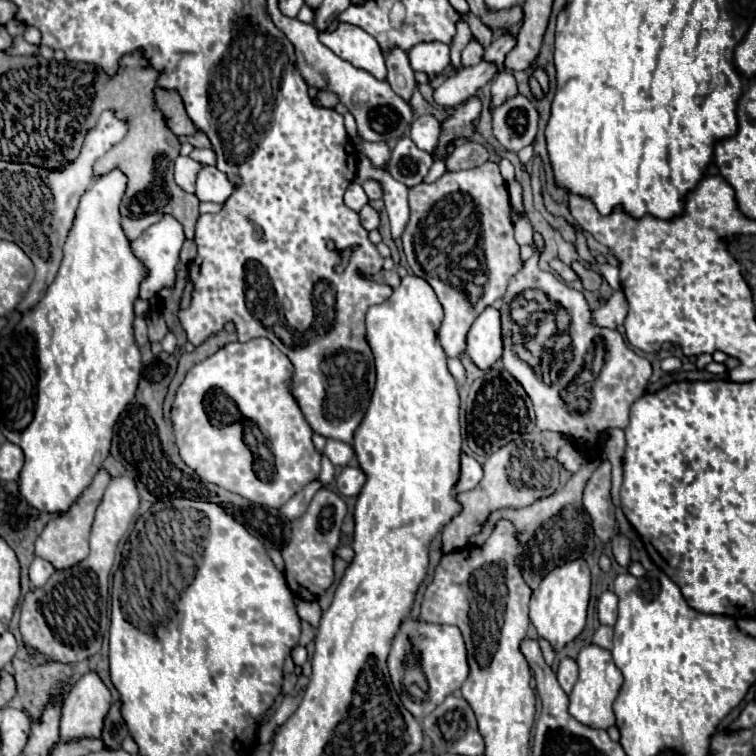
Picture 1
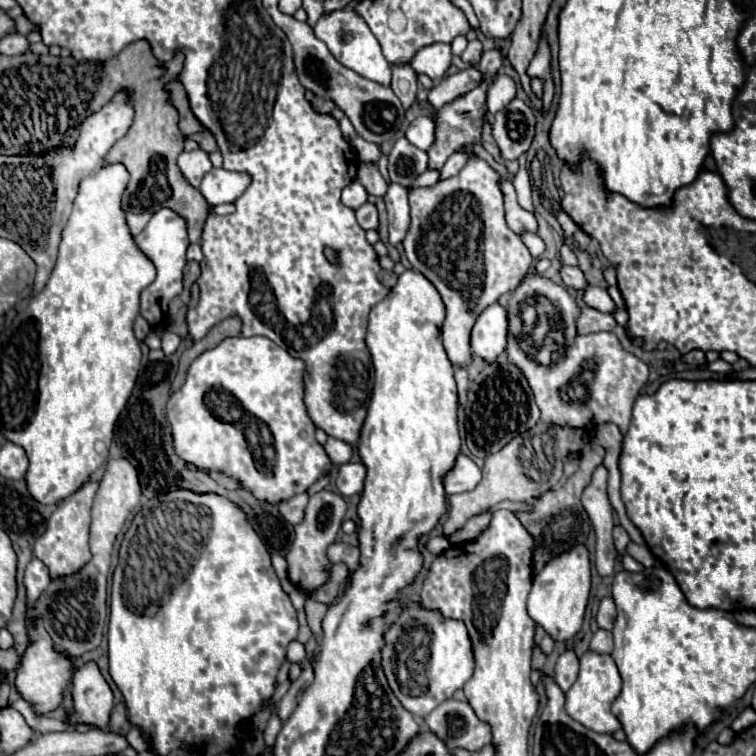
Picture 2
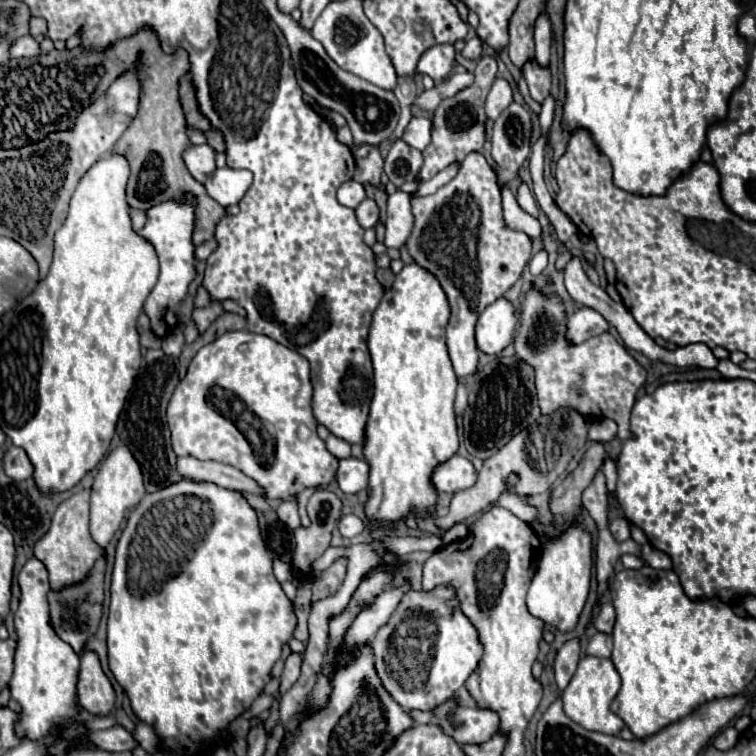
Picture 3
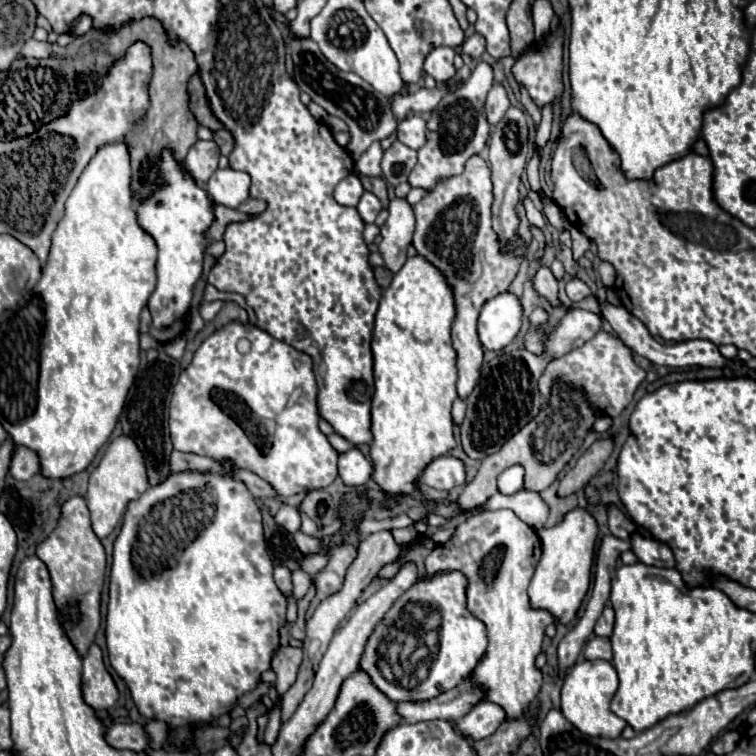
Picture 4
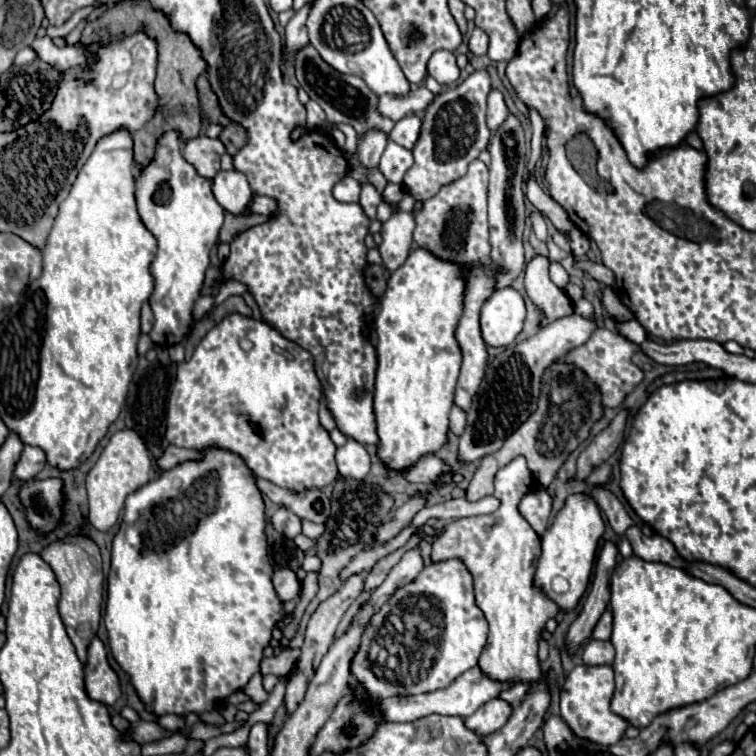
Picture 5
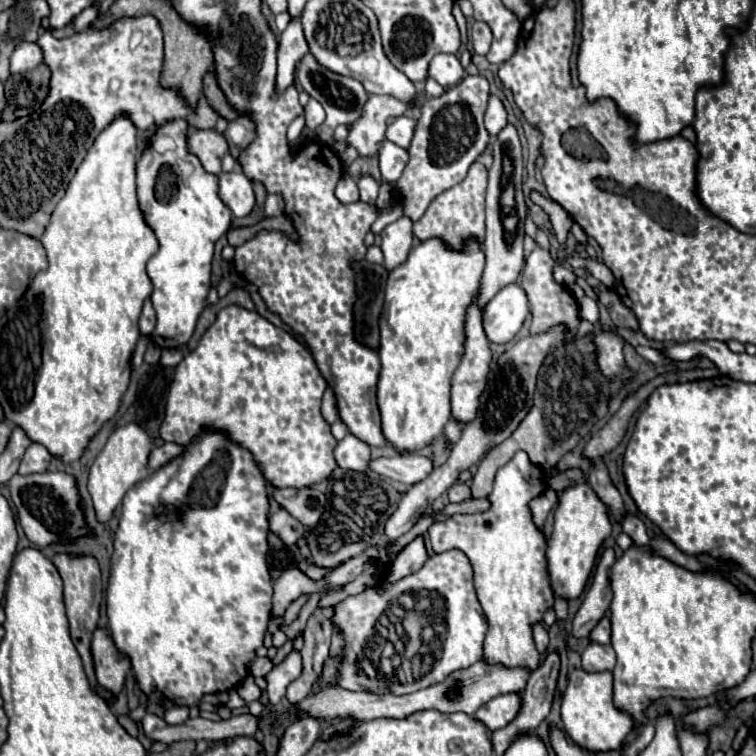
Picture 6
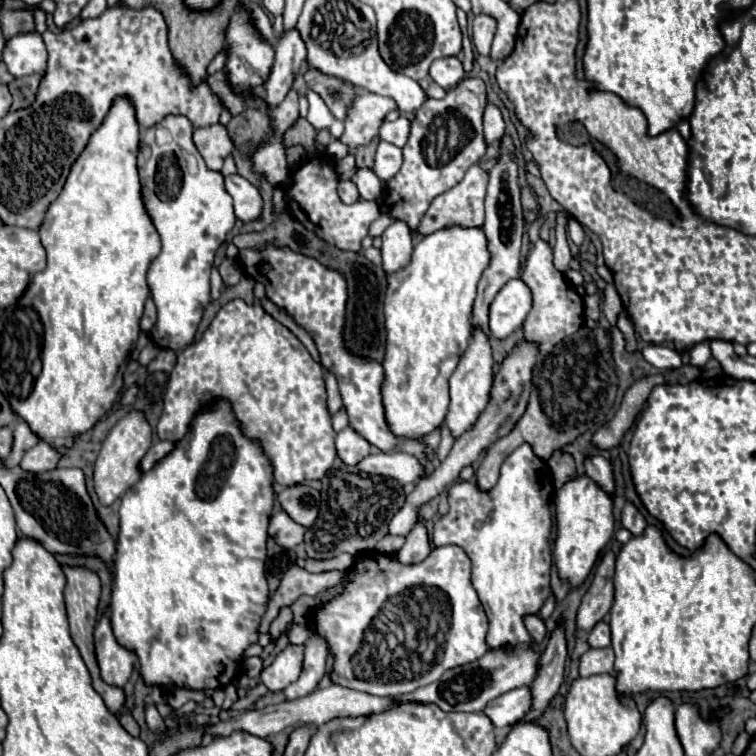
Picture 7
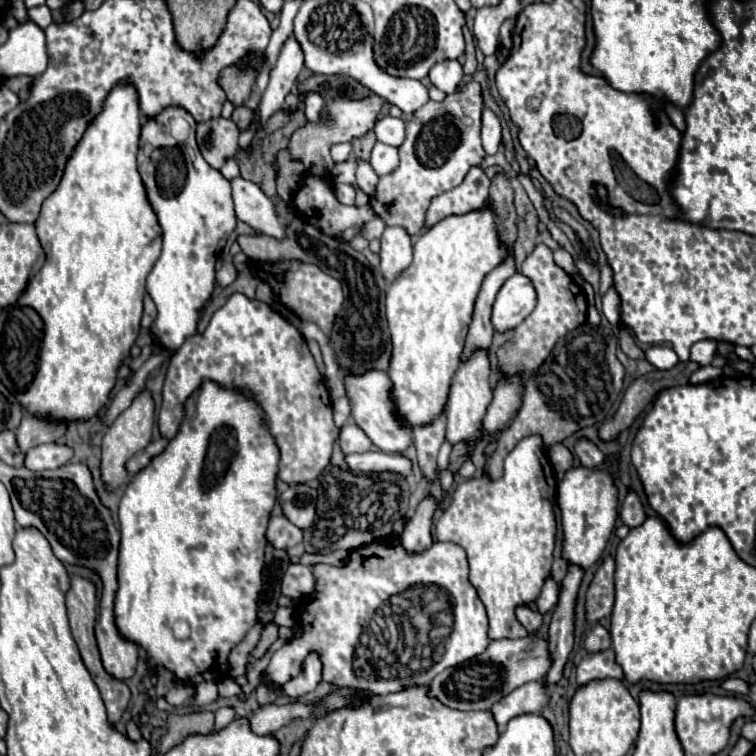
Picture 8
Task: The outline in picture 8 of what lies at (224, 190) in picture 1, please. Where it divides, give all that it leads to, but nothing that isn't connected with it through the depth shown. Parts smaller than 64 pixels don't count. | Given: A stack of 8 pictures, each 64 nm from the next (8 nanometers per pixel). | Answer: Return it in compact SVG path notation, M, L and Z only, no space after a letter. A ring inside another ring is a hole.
M238 176L230 180L230 186L238 220L246 222L248 226L256 228L262 234L274 236L278 240L284 238L286 228L280 224L272 200L254 182L248 182L242 176Z

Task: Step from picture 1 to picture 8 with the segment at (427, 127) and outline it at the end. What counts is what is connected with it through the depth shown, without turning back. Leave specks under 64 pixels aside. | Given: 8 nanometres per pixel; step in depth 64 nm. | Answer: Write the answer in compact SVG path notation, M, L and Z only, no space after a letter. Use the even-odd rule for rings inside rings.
M382 116L382 118L378 118L378 122L374 126L374 134L384 144L400 146L404 142L404 136L406 136L406 122L402 118Z

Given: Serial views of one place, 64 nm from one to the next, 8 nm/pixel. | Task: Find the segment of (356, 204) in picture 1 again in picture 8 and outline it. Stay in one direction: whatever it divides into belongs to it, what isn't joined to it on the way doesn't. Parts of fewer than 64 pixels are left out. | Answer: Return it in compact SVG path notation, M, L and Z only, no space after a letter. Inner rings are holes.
M334 184L336 196L342 204L354 204L356 200L356 188L352 184Z

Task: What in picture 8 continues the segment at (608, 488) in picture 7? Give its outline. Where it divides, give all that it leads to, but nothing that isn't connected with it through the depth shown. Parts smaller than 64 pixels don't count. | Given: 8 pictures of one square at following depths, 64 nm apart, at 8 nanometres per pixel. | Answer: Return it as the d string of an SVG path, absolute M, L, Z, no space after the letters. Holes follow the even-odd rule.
M580 438L576 442L576 456L580 458L582 466L590 468L590 470L596 470L596 468L602 468L604 462L606 462L606 456L592 444L588 442L586 438Z

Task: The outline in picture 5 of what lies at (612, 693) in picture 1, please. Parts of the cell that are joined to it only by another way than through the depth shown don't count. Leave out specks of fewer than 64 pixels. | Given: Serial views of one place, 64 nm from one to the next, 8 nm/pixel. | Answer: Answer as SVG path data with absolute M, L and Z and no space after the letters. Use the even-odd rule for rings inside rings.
M576 666L560 690L560 716L580 738L588 738L598 744L616 744L624 736L628 722L610 710L614 694L614 670L610 666Z

